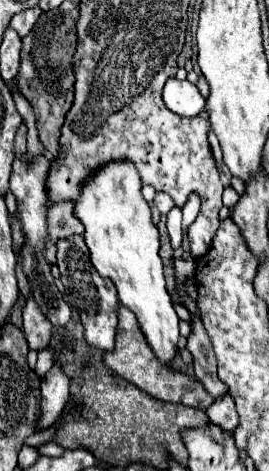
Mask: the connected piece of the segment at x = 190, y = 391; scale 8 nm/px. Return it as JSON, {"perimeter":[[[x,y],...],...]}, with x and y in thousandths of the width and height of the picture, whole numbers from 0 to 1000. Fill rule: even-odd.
{"perimeter":[[[446,652],[439,673],[446,673],[446,694],[439,694],[439,715],[431,715],[431,741],[387,749],[387,771],[431,796],[498,813],[506,822],[520,822],[528,830],[543,830],[550,839],[565,839],[572,847],[595,847],[595,851],[677,856],[677,860],[699,860],[699,864],[736,864],[751,873],[766,873],[796,856],[796,843],[781,834],[766,834],[766,826],[743,809],[721,809],[699,796],[684,796],[684,792],[639,783],[632,775],[610,775],[610,771],[587,766],[587,758],[572,754],[565,737],[550,732],[535,707],[520,703],[506,669],[483,656]],[[706,809],[714,809],[714,822],[706,822]]]}

